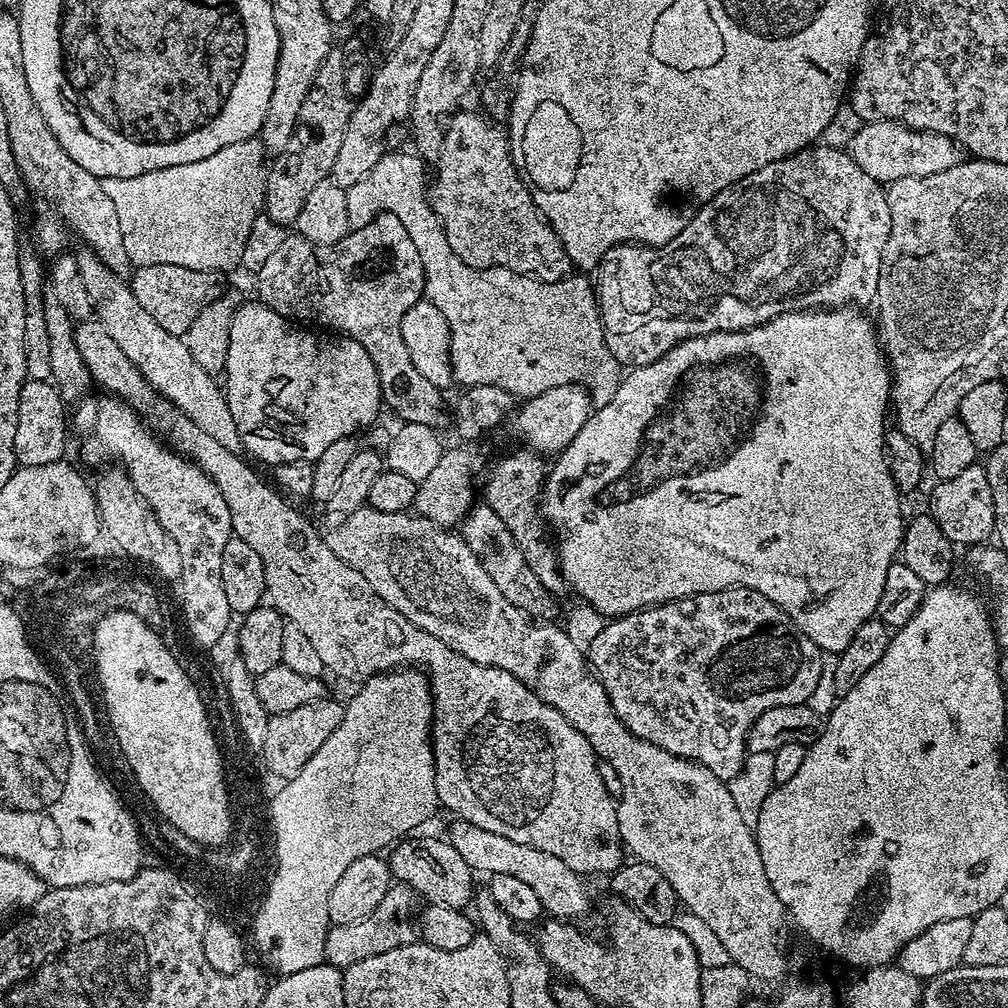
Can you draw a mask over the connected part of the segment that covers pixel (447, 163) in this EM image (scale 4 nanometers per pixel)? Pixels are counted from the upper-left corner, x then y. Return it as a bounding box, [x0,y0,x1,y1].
[430,110,573,284]

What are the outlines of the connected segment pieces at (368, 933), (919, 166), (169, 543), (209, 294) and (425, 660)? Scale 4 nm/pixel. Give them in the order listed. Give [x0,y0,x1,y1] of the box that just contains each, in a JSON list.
[[324,882,418,969],[850,120,962,182],[94,467,182,581],[130,264,222,337],[76,318,626,878]]

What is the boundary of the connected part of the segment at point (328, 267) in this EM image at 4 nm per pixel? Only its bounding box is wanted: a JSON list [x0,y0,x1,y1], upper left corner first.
[256,212,450,430]

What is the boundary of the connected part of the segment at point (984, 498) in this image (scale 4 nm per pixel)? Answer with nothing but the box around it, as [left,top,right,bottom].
[927,463,996,546]

